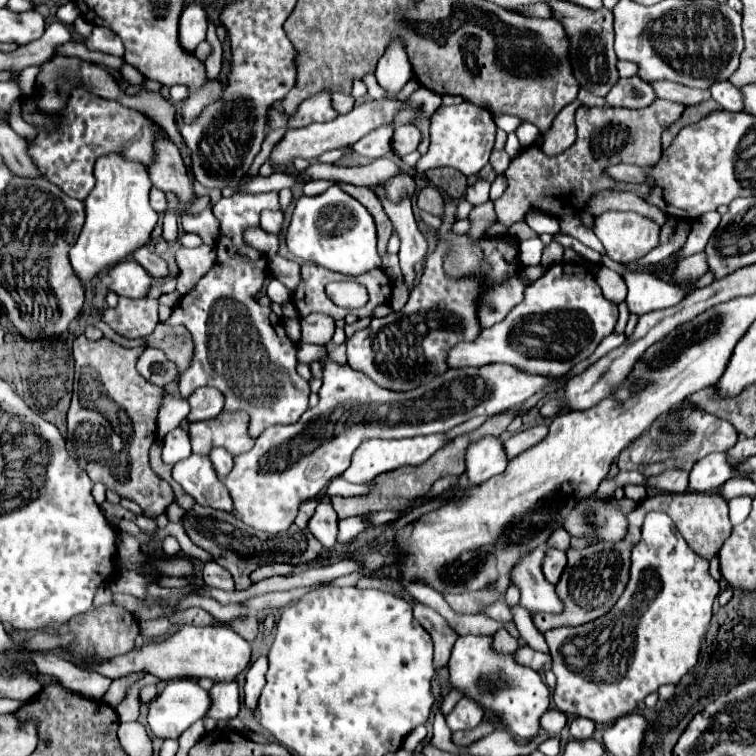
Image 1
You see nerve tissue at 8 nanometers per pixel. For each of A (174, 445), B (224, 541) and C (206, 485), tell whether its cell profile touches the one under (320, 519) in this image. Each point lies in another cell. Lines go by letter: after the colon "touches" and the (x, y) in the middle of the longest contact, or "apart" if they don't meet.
A: apart
B: touches (315, 537)
C: apart

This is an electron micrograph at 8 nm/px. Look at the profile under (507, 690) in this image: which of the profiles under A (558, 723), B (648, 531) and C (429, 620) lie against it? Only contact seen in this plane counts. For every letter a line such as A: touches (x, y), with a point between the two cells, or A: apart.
A: touches (540, 718)
B: touches (551, 697)
C: touches (451, 650)

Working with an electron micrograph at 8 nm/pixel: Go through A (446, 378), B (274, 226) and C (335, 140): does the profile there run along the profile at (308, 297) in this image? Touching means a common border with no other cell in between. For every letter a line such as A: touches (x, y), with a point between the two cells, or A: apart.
A: apart
B: apart
C: apart

